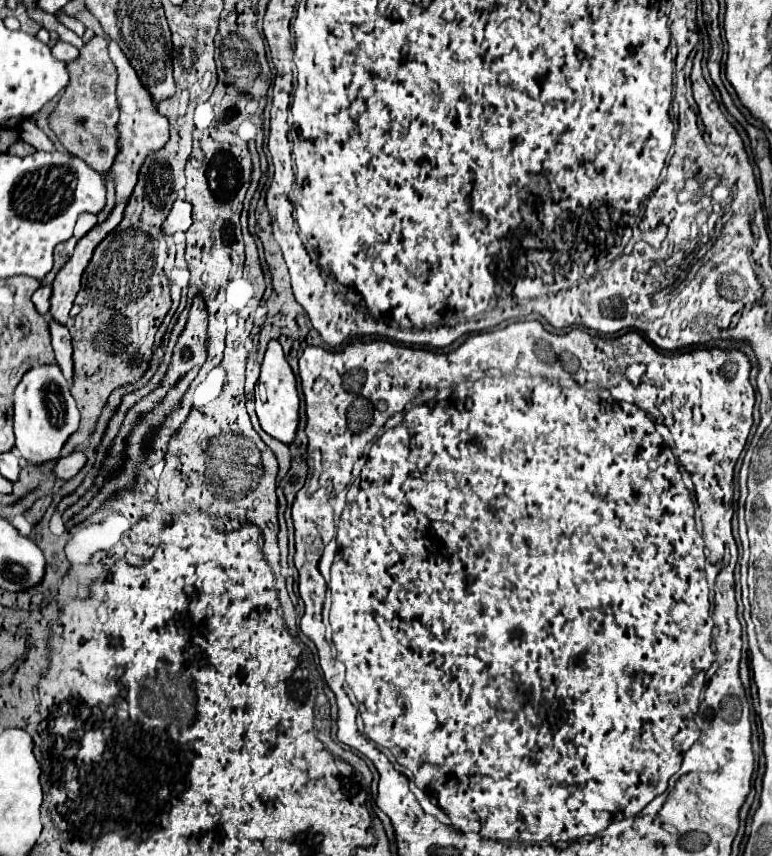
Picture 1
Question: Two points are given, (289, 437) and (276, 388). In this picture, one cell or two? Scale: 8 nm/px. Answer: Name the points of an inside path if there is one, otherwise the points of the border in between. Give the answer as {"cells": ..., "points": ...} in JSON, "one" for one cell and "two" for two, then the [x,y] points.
{"cells":"one","points":[[287,418]]}

